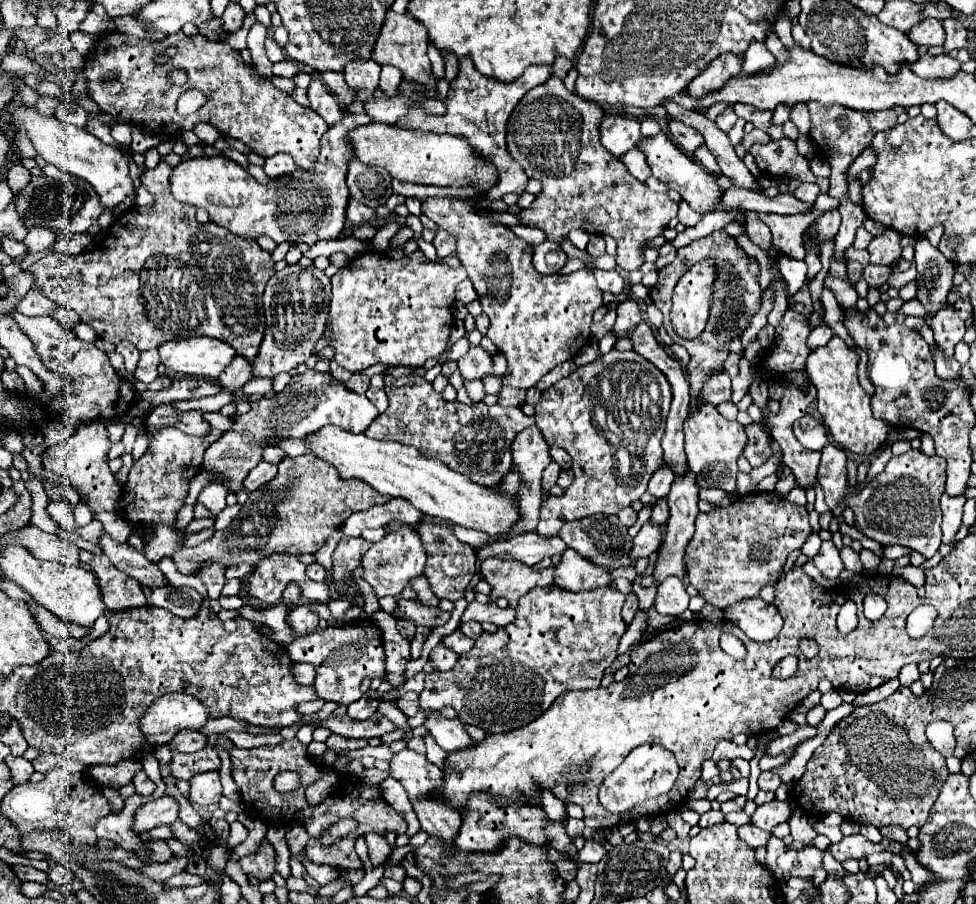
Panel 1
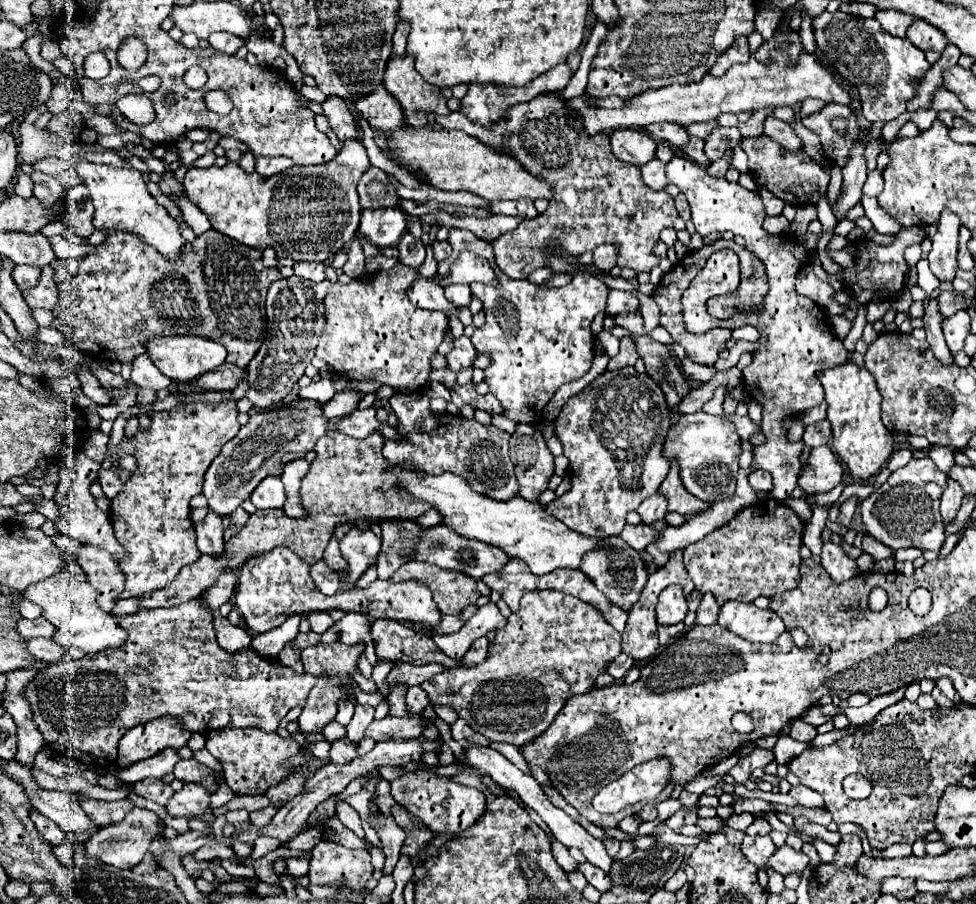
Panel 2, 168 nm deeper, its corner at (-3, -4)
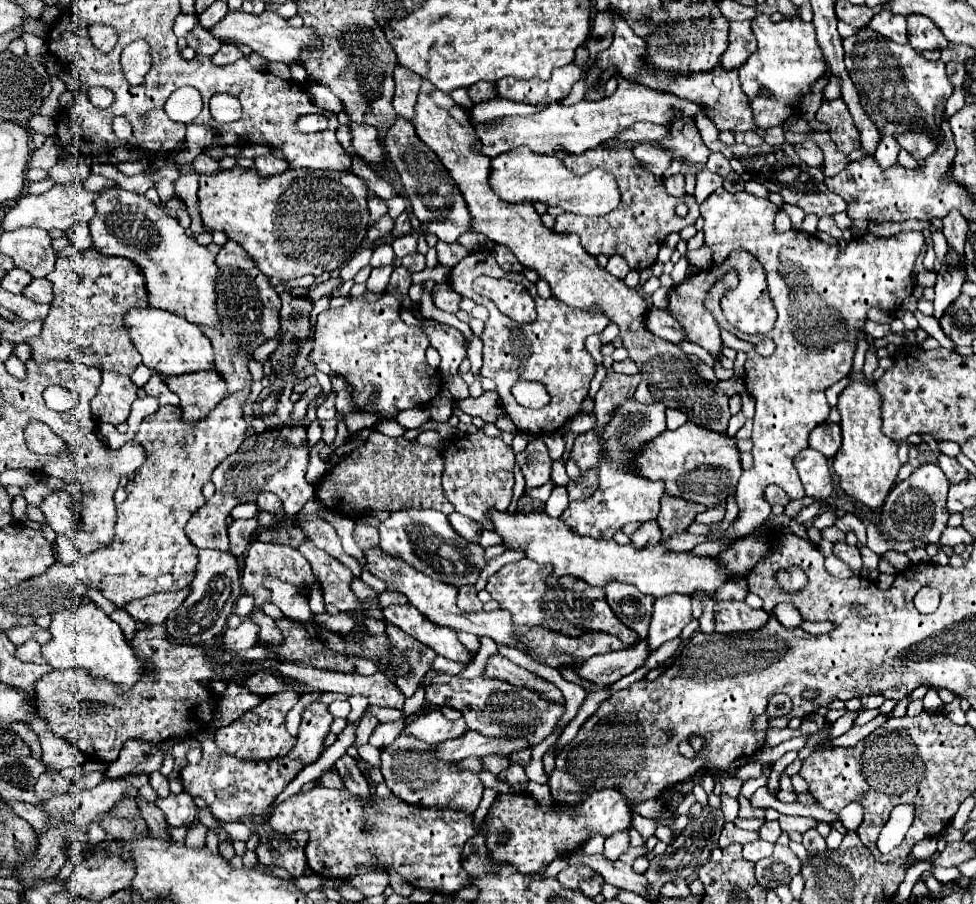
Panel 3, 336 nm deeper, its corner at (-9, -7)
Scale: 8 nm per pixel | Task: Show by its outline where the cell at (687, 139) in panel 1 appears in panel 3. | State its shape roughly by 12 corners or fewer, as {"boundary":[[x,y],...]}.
{"boundary":[[635,123],[619,135],[625,143],[661,143],[669,127]]}

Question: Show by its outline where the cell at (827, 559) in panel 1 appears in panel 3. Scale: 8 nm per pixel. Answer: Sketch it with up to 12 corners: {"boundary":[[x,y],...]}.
{"boundary":[[835,543],[833,555],[847,563],[855,575],[861,573],[857,547]]}

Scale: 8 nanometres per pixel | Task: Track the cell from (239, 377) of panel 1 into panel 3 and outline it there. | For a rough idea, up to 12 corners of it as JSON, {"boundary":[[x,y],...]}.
{"boundary":[[217,371],[163,381],[181,397],[187,421],[201,419],[227,395]]}

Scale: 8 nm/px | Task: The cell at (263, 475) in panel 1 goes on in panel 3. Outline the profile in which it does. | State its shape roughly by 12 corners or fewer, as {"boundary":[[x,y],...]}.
{"boundary":[[263,493],[257,507],[271,515],[283,509],[277,495]]}

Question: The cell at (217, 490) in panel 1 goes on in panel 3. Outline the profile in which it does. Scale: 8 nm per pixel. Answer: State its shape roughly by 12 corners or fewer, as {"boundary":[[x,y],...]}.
{"boundary":[[199,549],[191,595],[167,617],[183,643],[213,643],[241,597],[239,559]]}

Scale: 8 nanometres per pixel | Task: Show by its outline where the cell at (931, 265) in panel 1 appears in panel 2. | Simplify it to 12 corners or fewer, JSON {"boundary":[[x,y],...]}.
{"boundary":[[941,212],[929,266],[945,282],[955,278],[959,216]]}

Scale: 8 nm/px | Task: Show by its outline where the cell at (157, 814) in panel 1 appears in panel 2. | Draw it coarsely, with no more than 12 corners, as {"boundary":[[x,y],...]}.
{"boundary":[[133,808],[125,820],[97,830],[85,854],[133,870],[163,824]]}

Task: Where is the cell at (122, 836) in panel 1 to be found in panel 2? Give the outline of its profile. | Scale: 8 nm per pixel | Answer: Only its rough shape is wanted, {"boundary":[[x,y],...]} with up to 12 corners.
{"boundary":[[1,764],[5,776],[25,788],[31,806],[65,832],[95,826],[75,794],[43,790],[31,768]]}

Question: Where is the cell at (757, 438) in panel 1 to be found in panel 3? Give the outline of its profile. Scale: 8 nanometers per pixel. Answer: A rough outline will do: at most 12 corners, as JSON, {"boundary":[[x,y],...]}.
{"boundary":[[779,485],[765,489],[765,499],[773,505],[787,505],[791,499]]}

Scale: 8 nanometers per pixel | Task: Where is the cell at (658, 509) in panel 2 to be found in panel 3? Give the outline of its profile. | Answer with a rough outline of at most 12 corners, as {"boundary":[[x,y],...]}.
{"boundary":[[655,519],[645,521],[633,535],[635,547],[657,545],[661,527]]}

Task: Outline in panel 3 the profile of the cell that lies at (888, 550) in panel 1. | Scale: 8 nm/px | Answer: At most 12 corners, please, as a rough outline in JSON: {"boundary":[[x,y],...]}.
{"boundary":[[845,513],[835,525],[849,533],[853,531],[859,543],[867,545],[865,525],[855,513]]}

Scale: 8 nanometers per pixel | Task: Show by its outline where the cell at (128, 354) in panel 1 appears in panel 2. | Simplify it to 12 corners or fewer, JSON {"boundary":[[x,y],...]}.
{"boundary":[[145,354],[133,362],[131,380],[149,390],[171,386]]}

